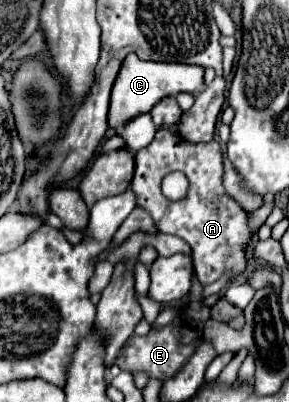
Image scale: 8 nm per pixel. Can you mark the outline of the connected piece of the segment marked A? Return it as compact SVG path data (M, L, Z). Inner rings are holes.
M161 128L147 150L135 152L135 174L129 184L137 196L137 208L151 214L157 228L165 234L183 238L193 250L193 266L203 286L213 284L227 268L233 270L233 278L239 276L245 262L245 242L249 240L247 212L225 194L221 186L221 148L219 142L187 142L177 130ZM171 172L183 172L189 180L189 190L181 200L169 200L161 192L163 176Z

